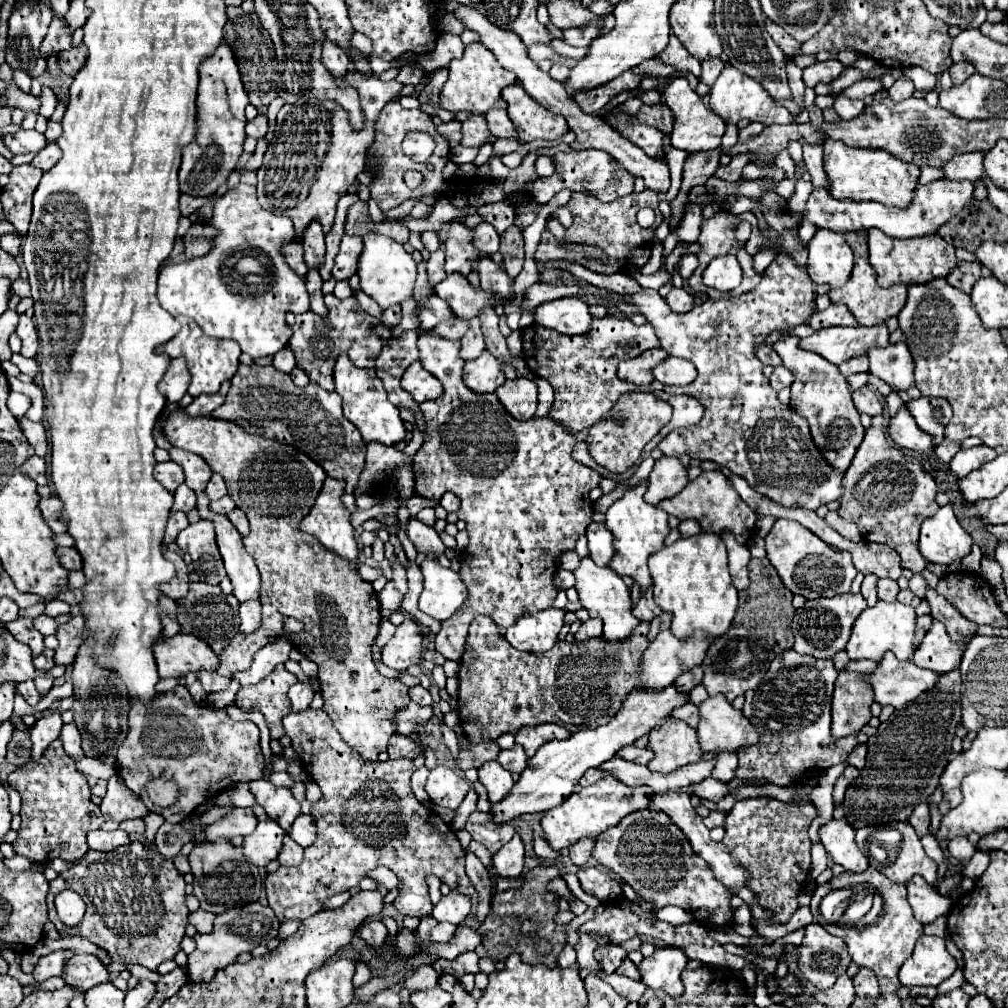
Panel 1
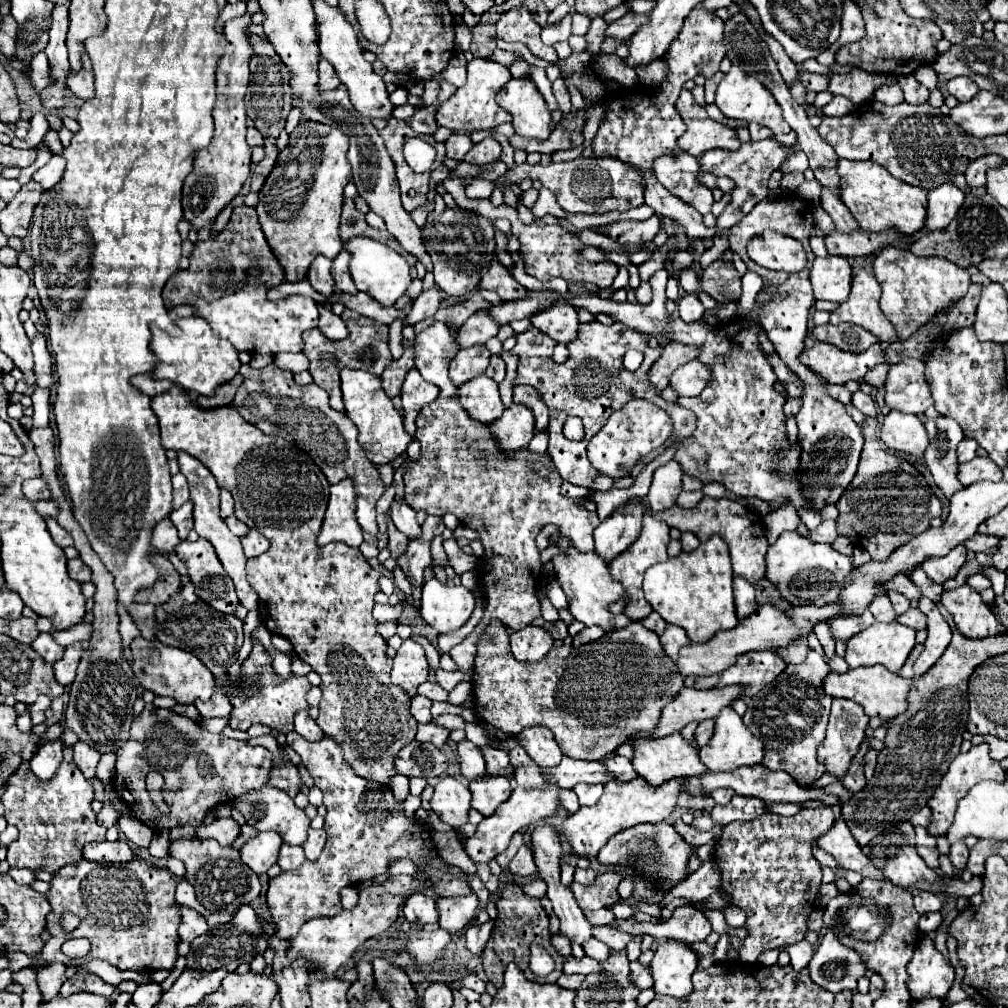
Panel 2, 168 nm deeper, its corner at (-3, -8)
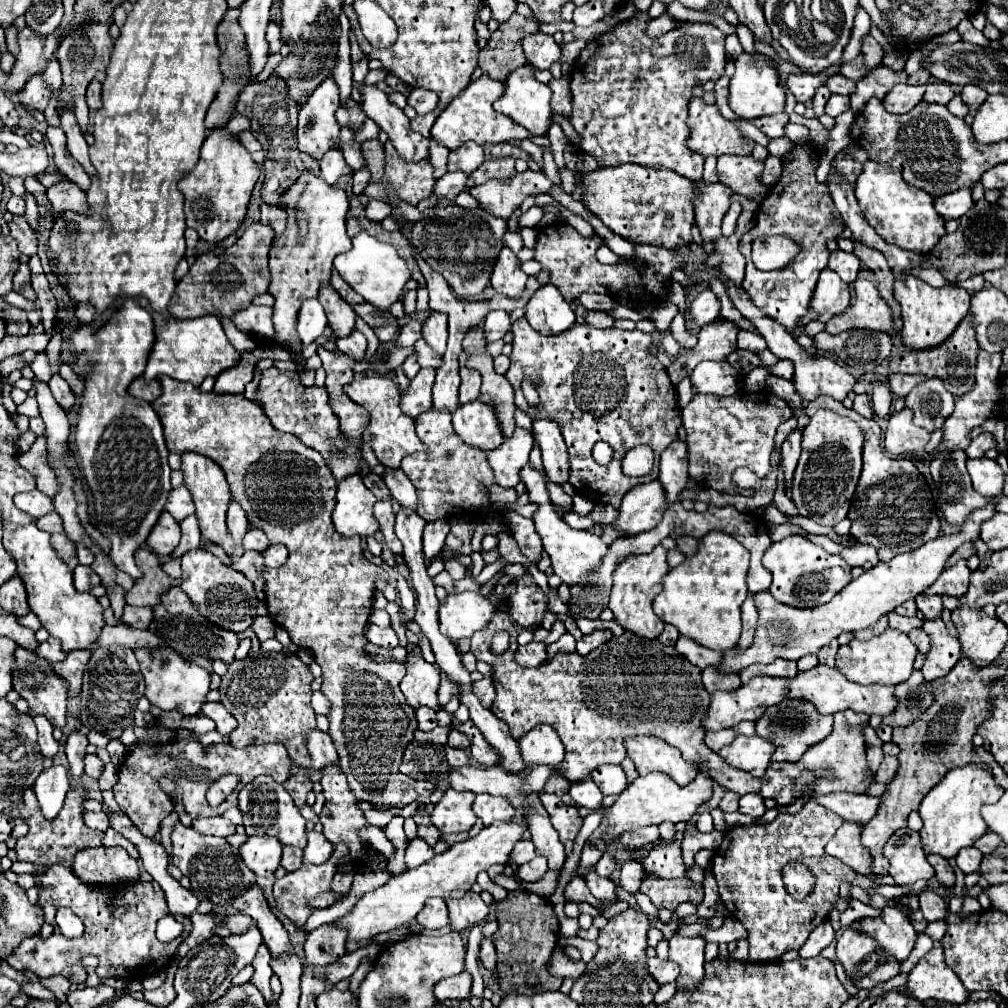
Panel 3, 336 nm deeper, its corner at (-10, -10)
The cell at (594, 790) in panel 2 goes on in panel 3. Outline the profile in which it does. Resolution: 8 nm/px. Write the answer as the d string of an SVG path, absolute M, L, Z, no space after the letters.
M588 777L580 783L574 783L570 787L570 797L572 801L578 805L578 807L584 807L584 809L590 809L590 811L596 811L602 807L602 793L600 789L594 785L594 781Z

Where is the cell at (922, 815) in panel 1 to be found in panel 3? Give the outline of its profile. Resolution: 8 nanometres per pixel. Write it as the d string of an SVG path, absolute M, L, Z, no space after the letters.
M928 855L928 863L934 865L936 879L938 879L940 885L944 885L944 887L952 887L954 885L954 869L950 867L950 863L944 857Z

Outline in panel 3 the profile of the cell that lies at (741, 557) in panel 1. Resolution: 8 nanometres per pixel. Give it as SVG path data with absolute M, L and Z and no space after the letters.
M752 595L744 601L742 605L742 635L740 635L740 641L736 645L736 649L744 651L752 645L752 639L754 639L754 629L756 629L756 619L758 619L758 611L754 607L754 599Z

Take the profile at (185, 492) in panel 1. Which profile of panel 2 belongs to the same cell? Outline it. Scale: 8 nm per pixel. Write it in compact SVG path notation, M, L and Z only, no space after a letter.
M187 501L183 507L179 507L177 511L173 511L169 515L169 519L177 527L181 539L185 539L187 533L193 529L193 501Z

